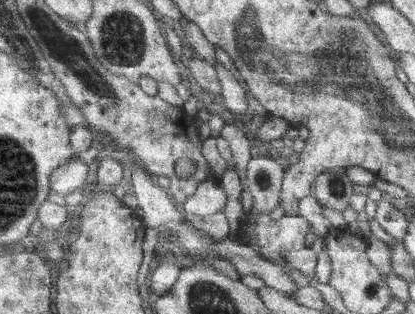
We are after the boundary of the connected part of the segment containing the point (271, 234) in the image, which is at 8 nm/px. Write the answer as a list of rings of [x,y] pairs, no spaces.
[[[260,213],[256,217],[256,228],[254,231],[249,229],[249,221],[245,221],[245,233],[237,240],[241,240],[245,243],[249,243],[256,248],[256,251],[270,262],[283,266],[288,265],[281,255],[281,251],[297,251],[297,249],[303,249],[307,247],[307,235],[315,231],[310,221],[307,221],[305,217],[301,215],[289,216],[283,215],[280,218],[273,219],[268,213]]]

